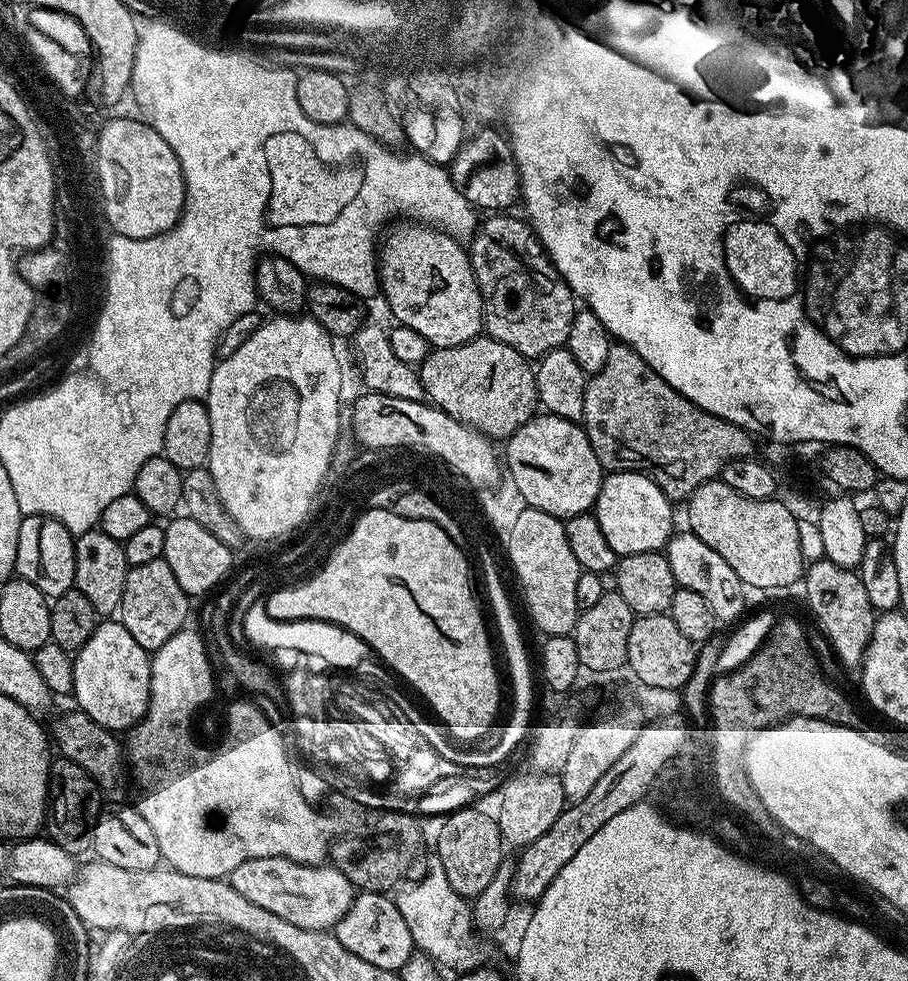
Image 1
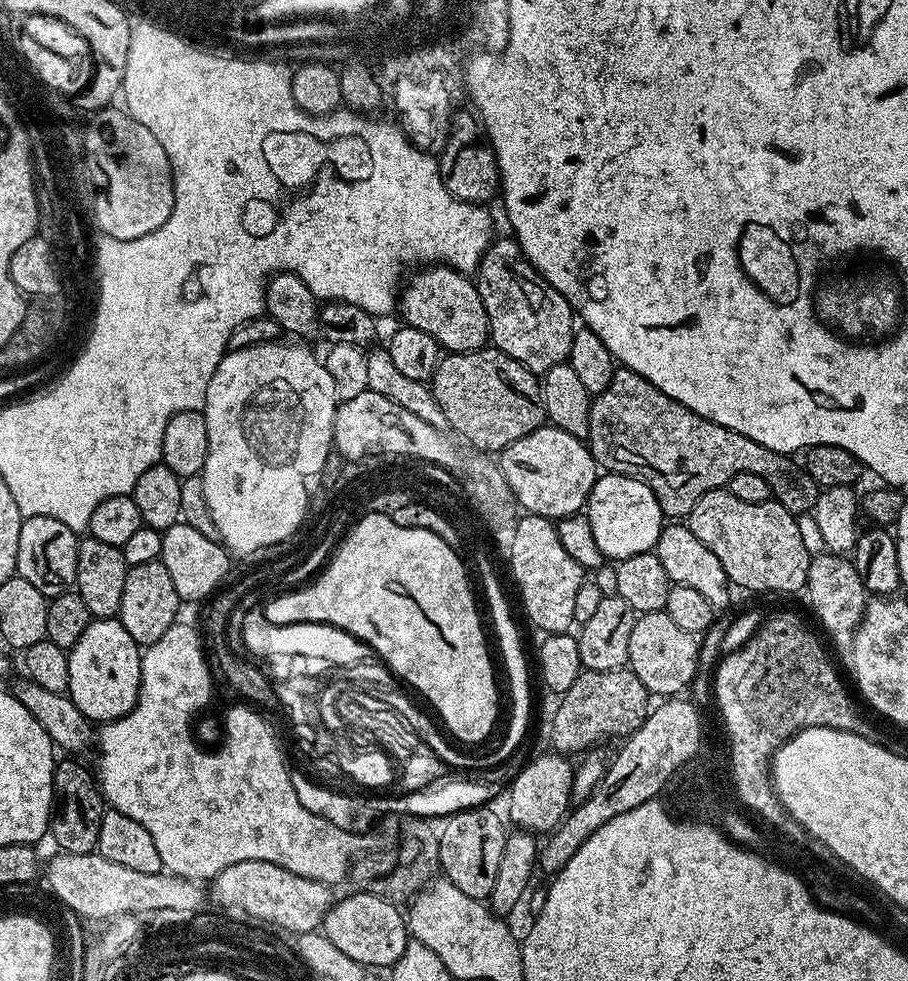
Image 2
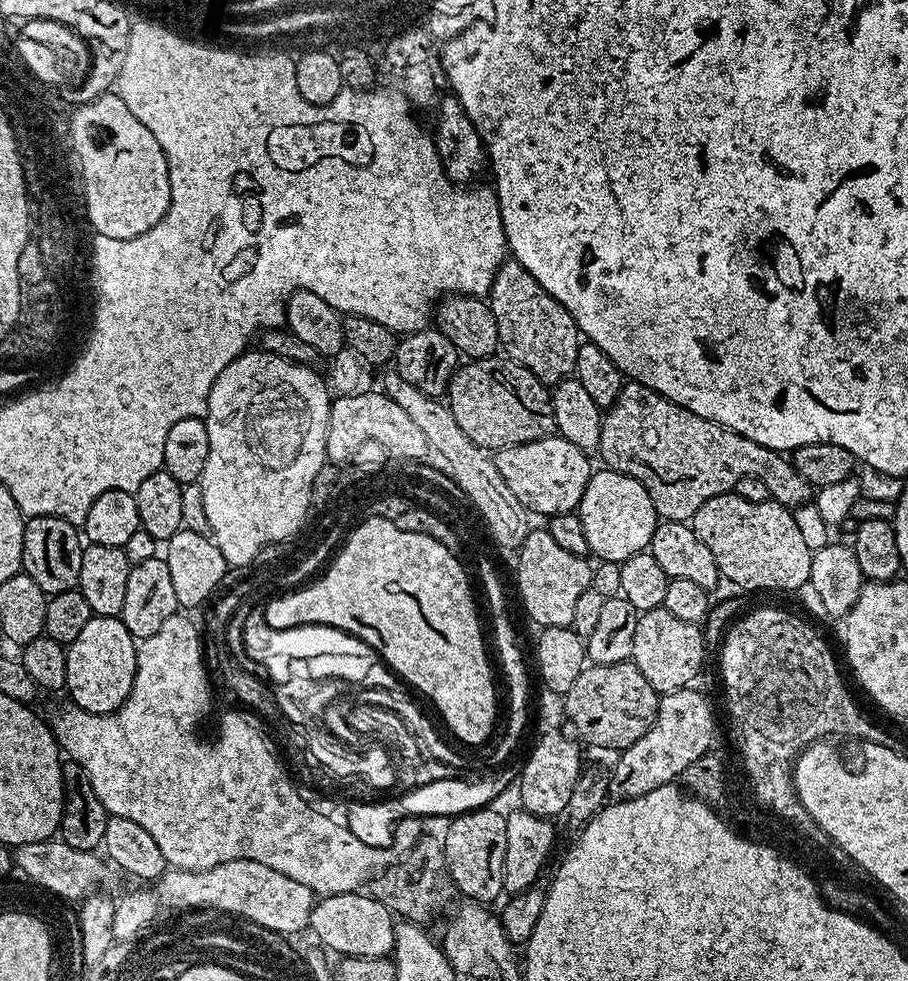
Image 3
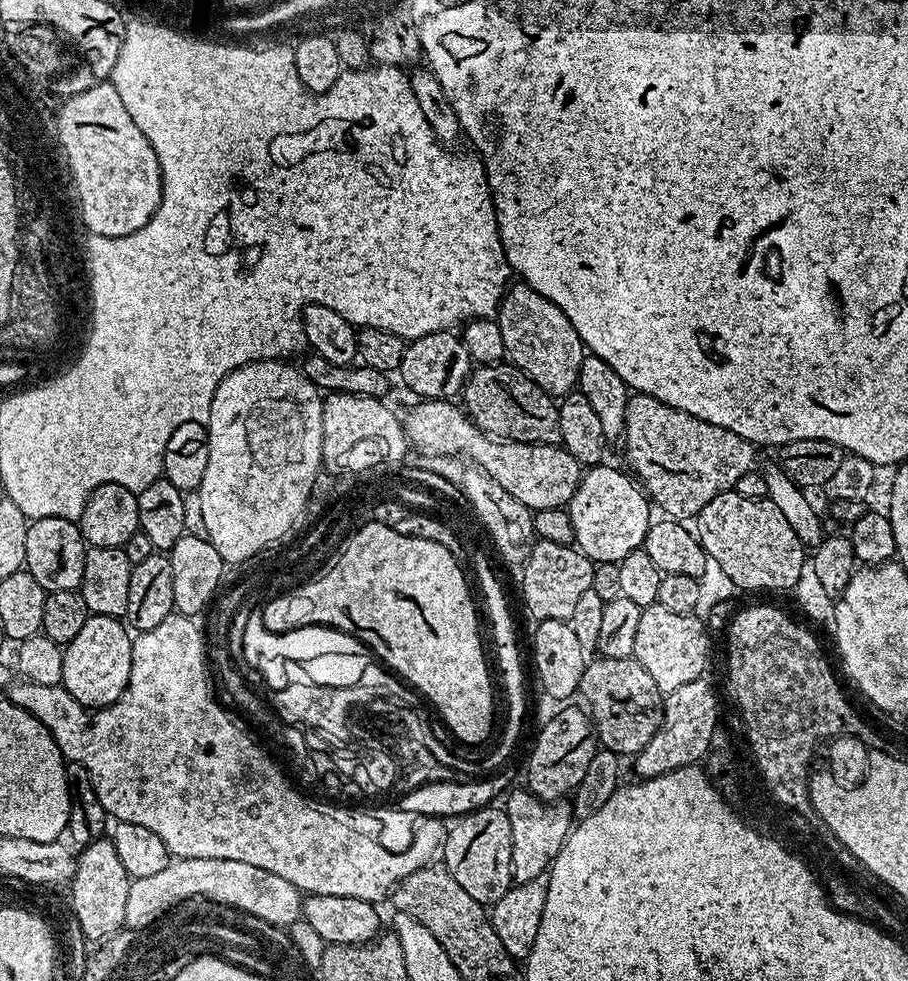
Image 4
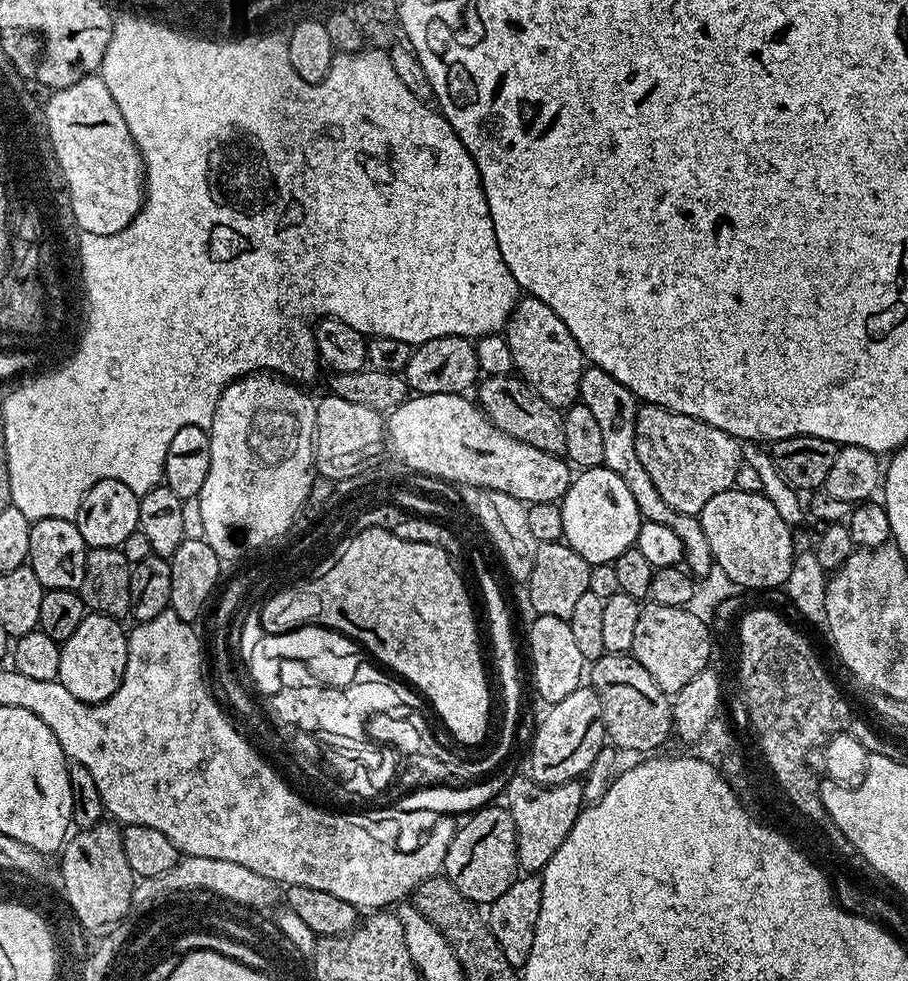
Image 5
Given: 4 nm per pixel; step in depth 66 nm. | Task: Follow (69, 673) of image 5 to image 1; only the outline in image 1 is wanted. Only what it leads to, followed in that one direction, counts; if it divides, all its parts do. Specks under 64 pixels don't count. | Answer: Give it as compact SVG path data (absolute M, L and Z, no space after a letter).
M100 622L90 634L90 638L74 653L75 707L85 712L90 719L104 728L111 728L120 734L139 724L146 714L150 702L150 654L119 622Z

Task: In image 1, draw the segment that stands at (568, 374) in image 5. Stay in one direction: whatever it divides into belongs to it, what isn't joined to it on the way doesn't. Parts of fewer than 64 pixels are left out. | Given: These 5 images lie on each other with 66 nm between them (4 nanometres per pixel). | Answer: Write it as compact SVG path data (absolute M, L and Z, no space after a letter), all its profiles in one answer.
M512 214L489 215L471 237L472 273L484 303L487 335L518 350L522 357L539 358L567 345L578 301L567 284L549 271L550 261L541 254L531 227L508 215Z

